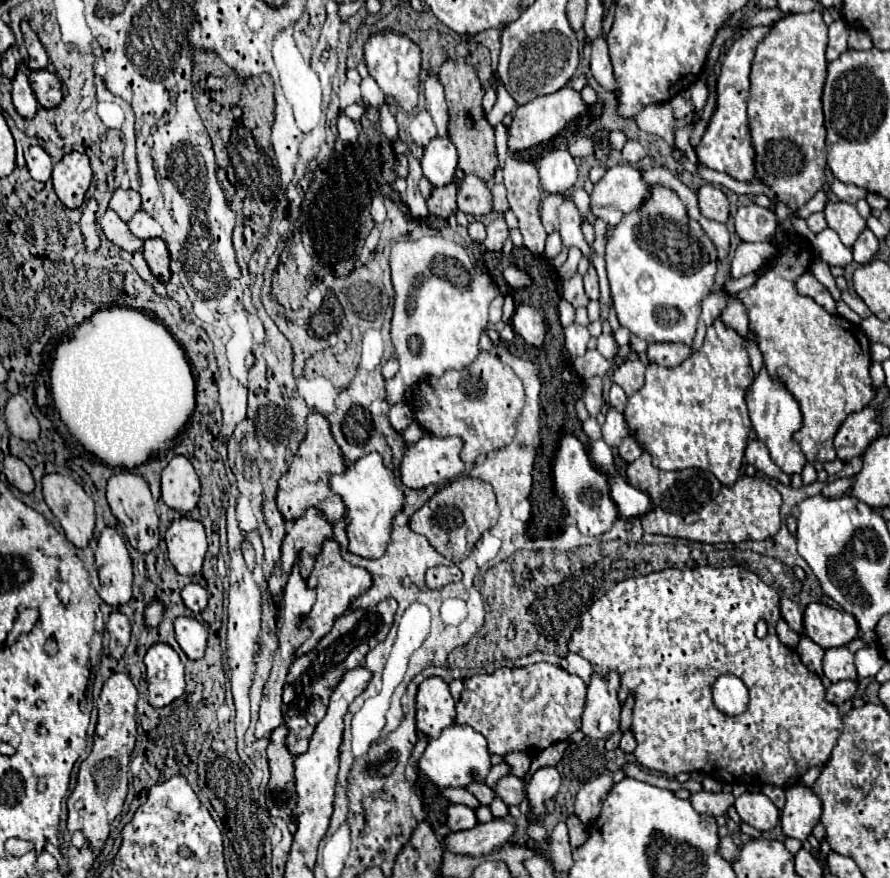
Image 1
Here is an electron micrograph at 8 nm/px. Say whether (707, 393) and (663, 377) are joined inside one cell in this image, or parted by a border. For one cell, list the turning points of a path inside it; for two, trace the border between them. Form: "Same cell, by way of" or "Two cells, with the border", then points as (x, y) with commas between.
Same cell, by way of (701, 395), (696, 386), (671, 381)

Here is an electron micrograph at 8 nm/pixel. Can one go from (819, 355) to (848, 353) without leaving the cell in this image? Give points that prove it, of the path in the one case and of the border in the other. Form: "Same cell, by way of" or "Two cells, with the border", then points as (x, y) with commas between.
Same cell, by way of (848, 351)

